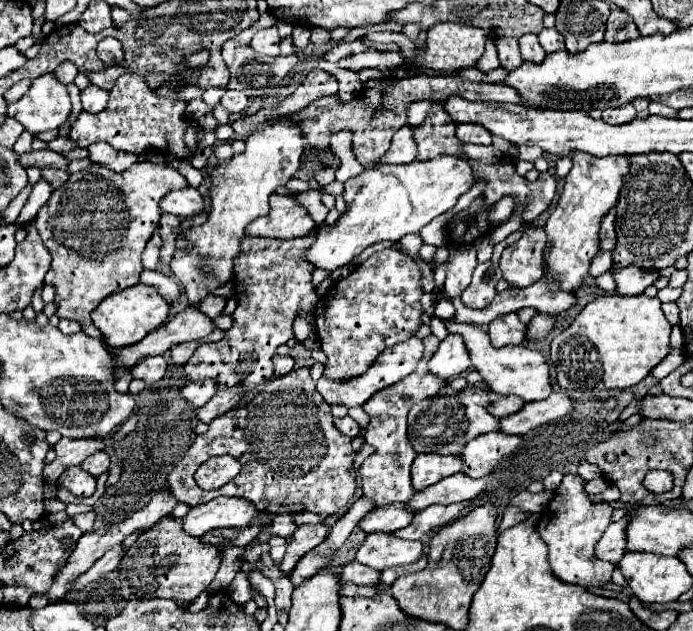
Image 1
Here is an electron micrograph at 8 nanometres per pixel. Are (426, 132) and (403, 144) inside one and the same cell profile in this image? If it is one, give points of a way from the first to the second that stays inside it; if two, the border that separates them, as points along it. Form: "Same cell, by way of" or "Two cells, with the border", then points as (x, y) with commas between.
Two cells, with the border (413, 127), (412, 134), (415, 138), (416, 146), (418, 146), (416, 160)

